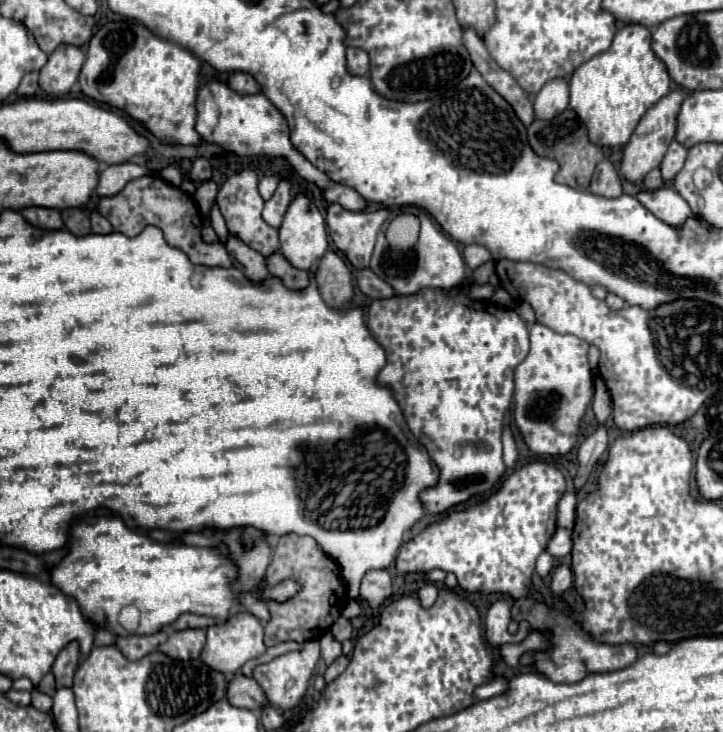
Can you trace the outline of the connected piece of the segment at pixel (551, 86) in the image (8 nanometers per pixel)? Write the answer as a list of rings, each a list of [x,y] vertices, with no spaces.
[[[556,78],[536,94],[534,112],[536,120],[552,120],[556,114],[568,108],[568,84],[562,78]]]

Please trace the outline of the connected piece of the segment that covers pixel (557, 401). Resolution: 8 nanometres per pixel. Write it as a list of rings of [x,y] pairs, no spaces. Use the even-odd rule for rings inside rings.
[[[538,322],[530,328],[530,352],[514,372],[516,388],[512,408],[514,424],[530,452],[556,456],[568,454],[578,446],[580,422],[594,396],[594,382],[586,352],[588,342],[578,336],[558,334]]]

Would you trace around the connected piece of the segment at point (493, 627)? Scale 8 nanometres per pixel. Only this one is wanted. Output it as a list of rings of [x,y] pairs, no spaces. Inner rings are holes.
[[[496,600],[486,614],[486,638],[492,646],[520,643],[527,637],[527,633],[517,634],[517,637],[512,636],[508,632],[510,620],[512,620],[510,604],[506,600]]]

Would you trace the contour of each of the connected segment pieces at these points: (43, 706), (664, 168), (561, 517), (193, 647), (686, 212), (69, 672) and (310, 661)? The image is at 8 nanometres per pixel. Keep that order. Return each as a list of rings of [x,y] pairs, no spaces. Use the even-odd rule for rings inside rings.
[[[32,692],[32,706],[40,712],[50,712],[50,696],[42,692]]]
[[[676,140],[668,146],[668,152],[666,152],[666,156],[664,156],[662,164],[660,164],[660,172],[662,172],[664,184],[672,182],[674,176],[680,172],[680,168],[684,166],[684,160],[686,160],[686,152],[688,150],[684,146],[680,146]]]
[[[566,492],[560,502],[558,502],[558,518],[556,524],[560,528],[572,528],[574,526],[574,518],[576,518],[576,496]]]
[[[186,628],[180,632],[172,632],[168,640],[158,646],[158,650],[176,660],[190,660],[200,656],[204,642],[206,642],[206,630]]]
[[[662,186],[654,192],[644,190],[636,198],[656,218],[660,218],[662,222],[666,222],[674,228],[682,228],[688,218],[694,218],[688,202],[684,202],[684,198],[670,186]]]
[[[70,642],[56,658],[52,666],[52,674],[56,678],[56,688],[70,688],[74,682],[74,672],[78,668],[78,644]]]
[[[308,640],[302,644],[300,650],[276,656],[274,660],[270,660],[266,664],[258,664],[254,668],[252,678],[264,688],[272,706],[294,708],[302,700],[302,696],[306,694],[306,688],[308,688],[308,682],[312,678],[312,672],[314,672],[318,658],[320,658],[320,640]]]

